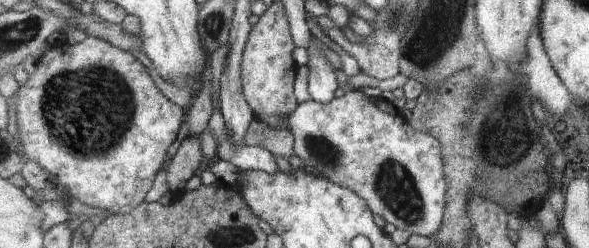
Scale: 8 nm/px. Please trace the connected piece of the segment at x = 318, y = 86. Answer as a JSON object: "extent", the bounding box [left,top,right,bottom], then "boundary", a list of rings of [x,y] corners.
{"extent":[306,35,338,103],"boundary":[[[312,35],[306,51],[308,53],[308,91],[311,99],[318,103],[330,103],[334,99],[334,91],[338,89],[335,69],[325,55],[324,43]]]}

